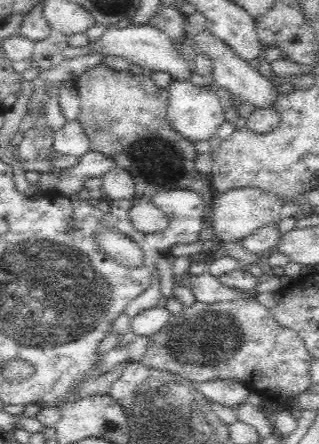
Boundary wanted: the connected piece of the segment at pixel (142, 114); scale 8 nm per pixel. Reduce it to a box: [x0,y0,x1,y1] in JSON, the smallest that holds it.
[73,63,213,233]

